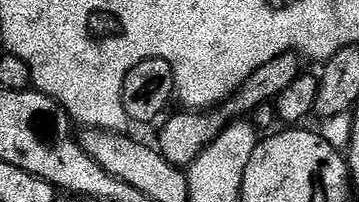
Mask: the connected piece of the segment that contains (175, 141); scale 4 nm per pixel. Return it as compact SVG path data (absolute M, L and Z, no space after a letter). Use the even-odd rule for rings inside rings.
M283 53L270 59L270 63L258 67L258 71L254 71L250 75L248 82L234 96L229 97L219 111L183 111L184 113L174 114L172 118L169 116L163 122L165 125L160 129L160 142L158 142L160 153L175 165L181 167L191 165L205 147L213 144L219 138L216 136L223 131L224 121L230 120L231 117L240 117L243 113L244 116L251 115L258 107L262 107L262 103L275 102L276 97L282 95L282 91L286 91L286 87L290 87L290 83L294 83L294 79L301 77L300 64L302 61L297 54Z

